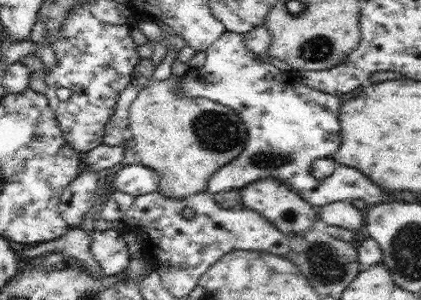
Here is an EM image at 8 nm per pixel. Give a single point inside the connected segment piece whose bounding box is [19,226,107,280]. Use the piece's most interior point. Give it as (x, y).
(76, 243)

